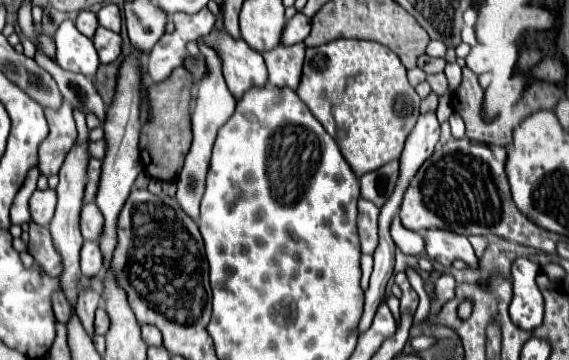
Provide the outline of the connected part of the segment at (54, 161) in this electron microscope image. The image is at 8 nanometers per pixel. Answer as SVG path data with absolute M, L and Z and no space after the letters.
M68 102L62 104L58 112L44 110L46 120L50 124L50 136L42 142L40 150L40 172L46 176L56 176L66 152L76 142L76 124L72 118L72 106Z

